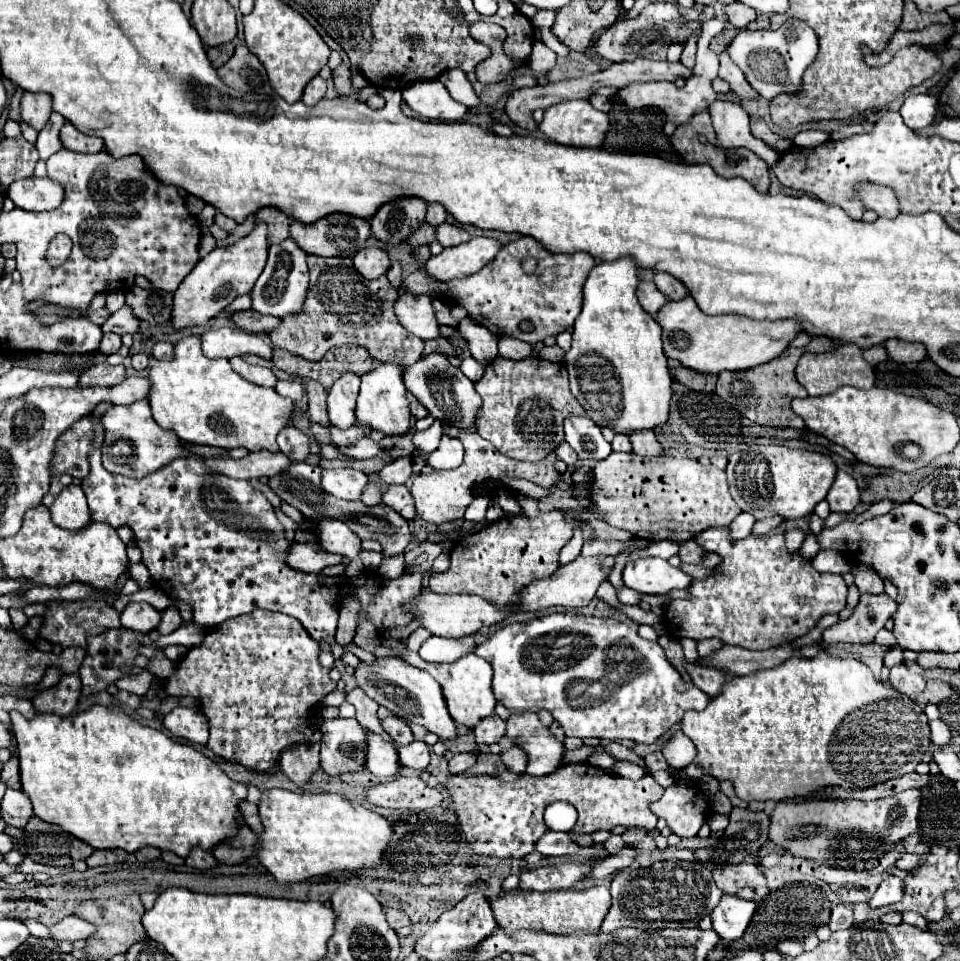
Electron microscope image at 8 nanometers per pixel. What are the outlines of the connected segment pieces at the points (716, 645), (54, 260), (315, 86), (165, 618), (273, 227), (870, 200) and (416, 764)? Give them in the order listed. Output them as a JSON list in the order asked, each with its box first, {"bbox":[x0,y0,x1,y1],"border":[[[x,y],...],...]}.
[{"bbox":[697,638,722,658],"border":[[[710,638],[710,640],[702,640],[697,643],[697,650],[701,658],[709,656],[720,648],[722,648],[722,642],[718,638]]]},{"bbox":[48,234,72,266],"border":[[[64,234],[56,236],[56,238],[50,242],[50,248],[48,248],[48,262],[50,262],[52,266],[64,264],[64,262],[68,260],[68,256],[70,256],[70,248],[72,248],[72,242],[70,242],[68,236],[64,236]]]},{"bbox":[302,76,326,106],"border":[[[316,76],[316,78],[312,78],[312,80],[308,82],[308,86],[304,88],[302,102],[304,102],[306,106],[314,106],[316,102],[320,102],[320,100],[324,98],[324,92],[326,92],[326,82],[324,82],[320,76]]]},{"bbox":[150,606,182,640],"border":[[[168,606],[168,608],[162,612],[162,622],[160,622],[160,626],[158,626],[154,632],[150,632],[150,638],[152,638],[152,640],[158,640],[158,636],[170,634],[170,632],[174,632],[178,626],[182,626],[180,612],[178,612],[176,606]]]},{"bbox":[256,208,290,244],"border":[[[262,208],[262,210],[258,210],[256,222],[264,222],[268,226],[268,242],[270,244],[284,242],[290,236],[288,234],[290,218],[284,212],[276,210],[276,208]]]},{"bbox":[858,184,900,218],"border":[[[862,184],[858,190],[858,196],[862,198],[866,210],[878,212],[878,216],[884,218],[896,218],[900,214],[900,204],[896,194],[886,188],[886,186],[876,186],[876,184]]]},{"bbox":[398,742,430,770],"border":[[[412,742],[410,746],[398,748],[400,764],[416,770],[426,770],[430,764],[430,746],[426,742]]]}]

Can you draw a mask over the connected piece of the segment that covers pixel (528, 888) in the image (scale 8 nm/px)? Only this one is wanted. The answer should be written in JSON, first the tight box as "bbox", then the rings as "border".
{"bbox":[518,862,592,892],"border":[[[564,862],[558,866],[546,866],[520,874],[518,890],[522,892],[552,892],[552,890],[568,890],[578,880],[582,880],[590,872],[592,864],[576,864]]]}

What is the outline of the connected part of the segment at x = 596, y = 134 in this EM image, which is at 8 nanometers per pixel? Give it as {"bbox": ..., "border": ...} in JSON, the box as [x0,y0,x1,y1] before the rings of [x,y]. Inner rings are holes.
{"bbox":[538,100,608,148],"border":[[[568,100],[550,106],[538,128],[556,144],[598,148],[608,126],[608,114],[592,108],[588,100]]]}

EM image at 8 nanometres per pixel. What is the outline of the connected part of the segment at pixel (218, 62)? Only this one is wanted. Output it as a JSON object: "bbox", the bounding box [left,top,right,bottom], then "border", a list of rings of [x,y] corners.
{"bbox":[206,44,234,68],"border":[[[222,44],[222,46],[216,46],[216,48],[208,48],[206,54],[208,54],[212,66],[220,68],[234,54],[234,44]]]}

